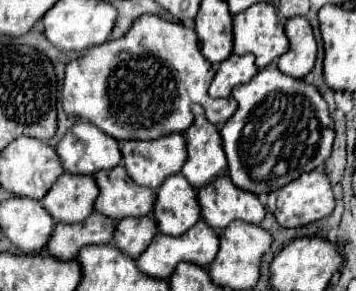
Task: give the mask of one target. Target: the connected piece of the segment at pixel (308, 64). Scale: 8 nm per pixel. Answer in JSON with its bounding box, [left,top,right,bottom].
[279,18,317,78]

